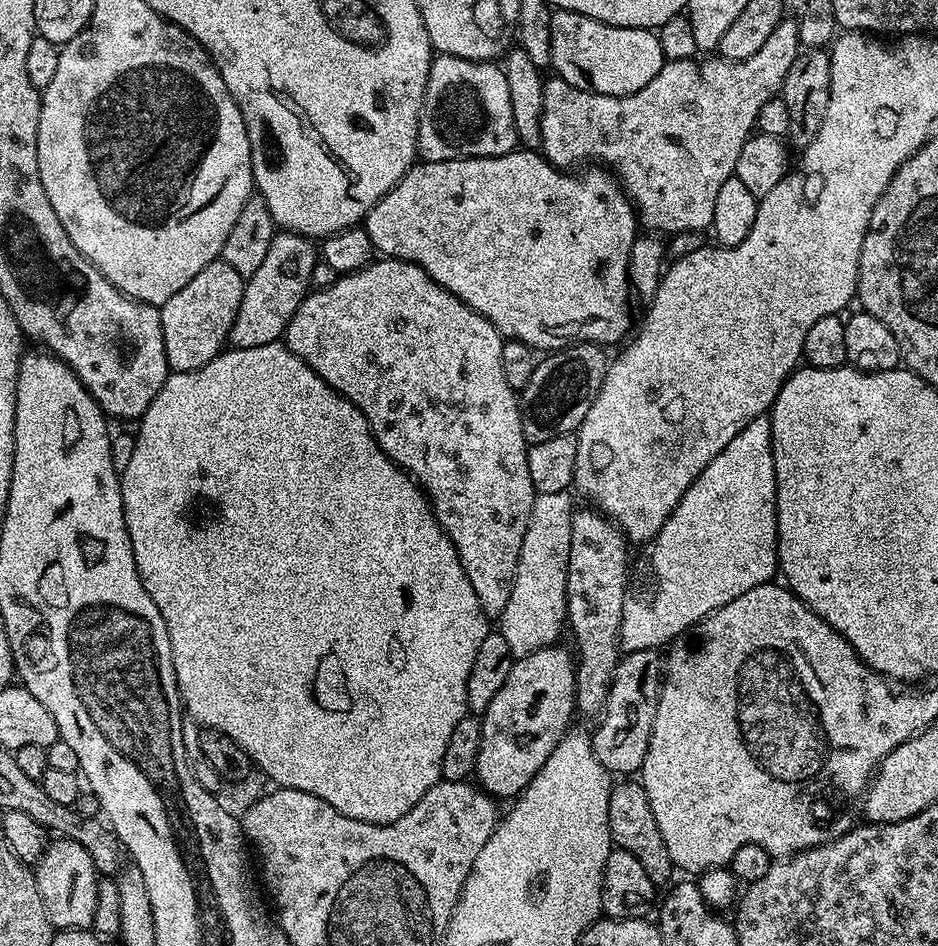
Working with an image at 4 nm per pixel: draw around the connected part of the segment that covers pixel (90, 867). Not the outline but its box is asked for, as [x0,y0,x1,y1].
[34,838,100,929]

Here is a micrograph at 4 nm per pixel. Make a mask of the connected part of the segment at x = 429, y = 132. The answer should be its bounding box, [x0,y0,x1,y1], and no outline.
[416,55,517,162]

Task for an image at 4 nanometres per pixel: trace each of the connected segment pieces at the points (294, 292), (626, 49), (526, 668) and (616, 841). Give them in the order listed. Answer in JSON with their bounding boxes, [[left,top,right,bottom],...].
[[228,231,318,348],[550,8,666,96],[474,647,576,798],[608,779,674,885]]

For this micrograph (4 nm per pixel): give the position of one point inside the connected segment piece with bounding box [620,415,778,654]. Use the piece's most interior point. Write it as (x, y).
(720, 541)

